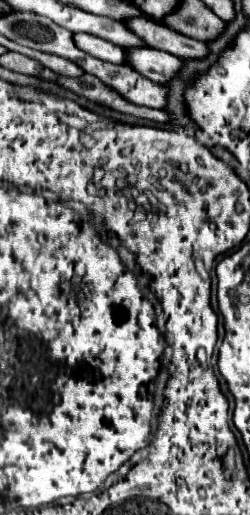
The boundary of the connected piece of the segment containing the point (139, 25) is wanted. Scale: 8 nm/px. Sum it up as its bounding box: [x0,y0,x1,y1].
[122,16,208,58]

